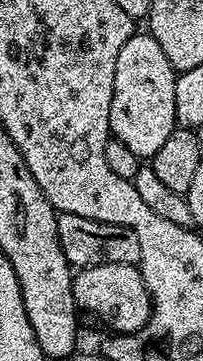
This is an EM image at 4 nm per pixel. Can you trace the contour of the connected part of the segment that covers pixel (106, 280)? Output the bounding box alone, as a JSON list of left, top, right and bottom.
[72,263,150,334]

